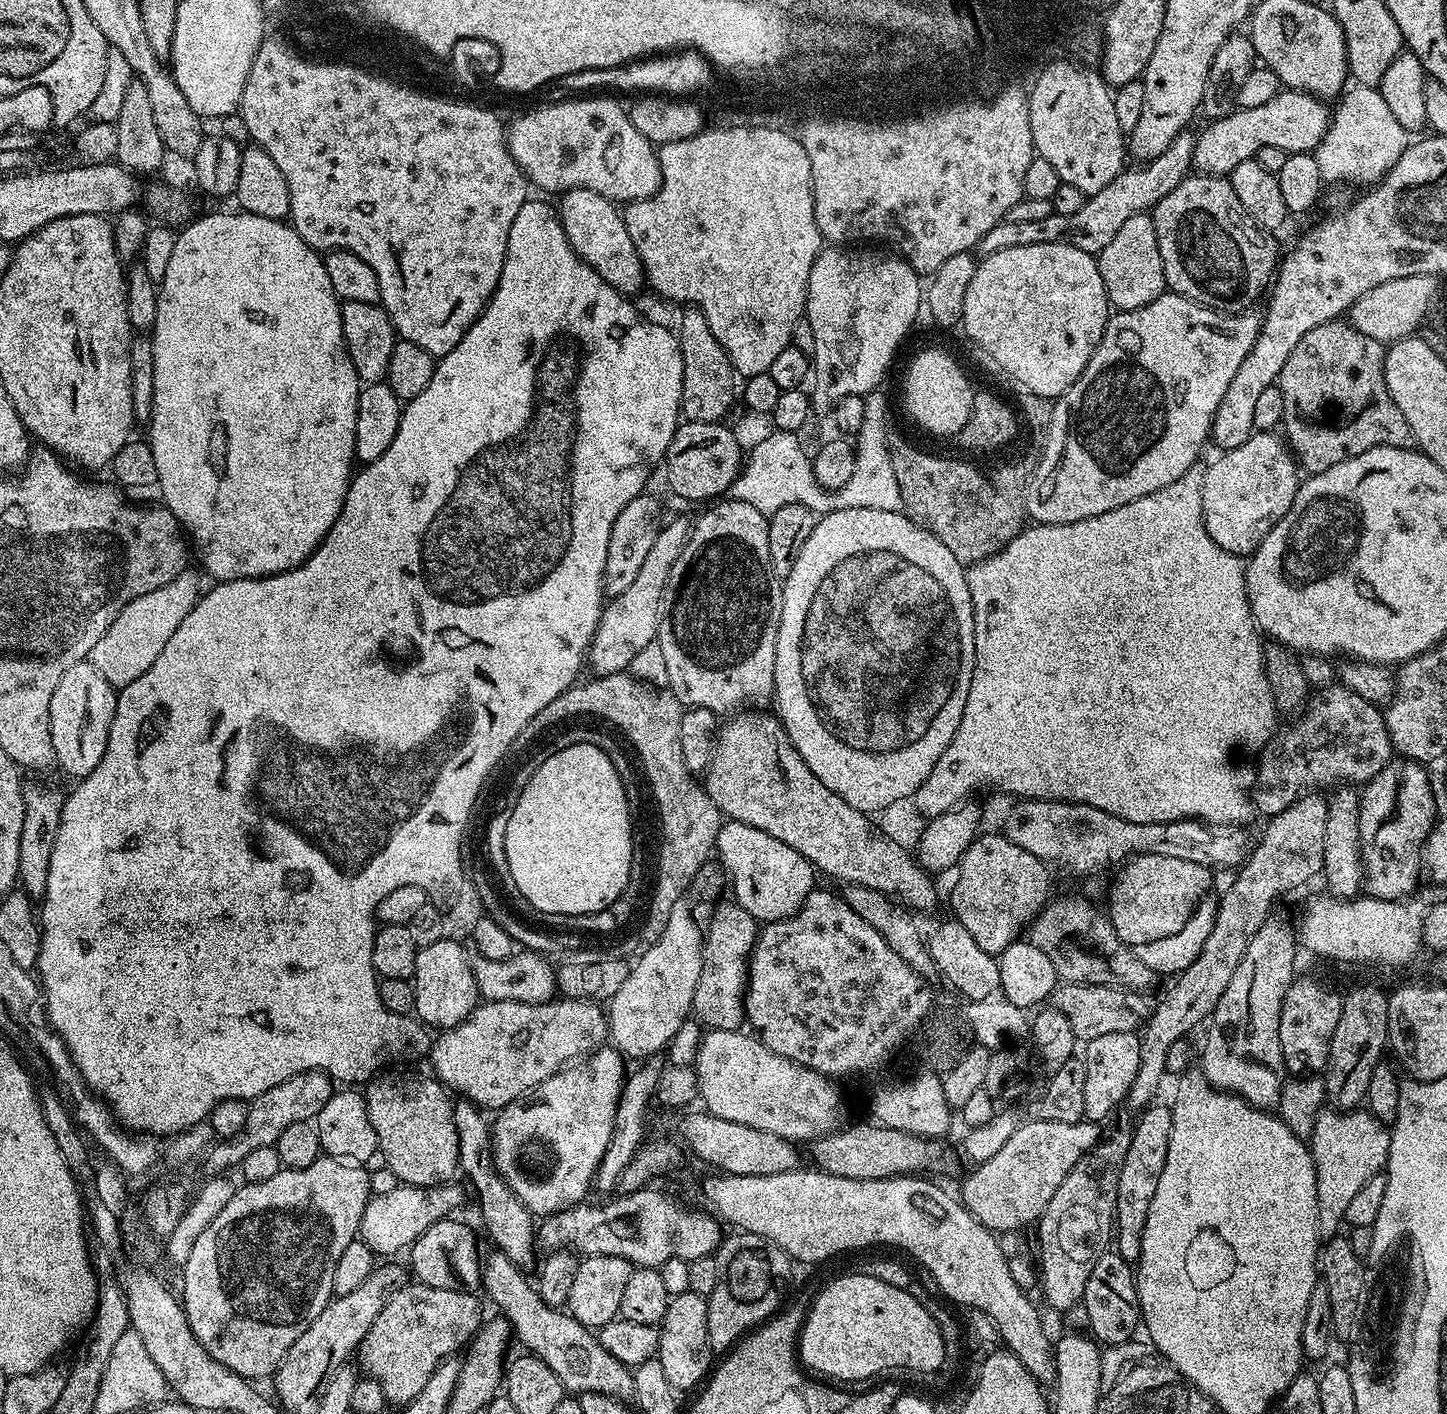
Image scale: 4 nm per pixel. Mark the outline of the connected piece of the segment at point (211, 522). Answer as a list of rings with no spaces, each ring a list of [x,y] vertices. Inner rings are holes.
[[[239,215],[200,216],[188,232],[179,233],[166,278],[158,285],[156,326],[150,332],[154,346],[154,402],[152,418],[146,424],[146,439],[154,450],[158,469],[156,488],[164,495],[163,507],[172,511],[184,529],[195,559],[196,556],[200,559],[199,567],[205,573],[208,571],[216,582],[282,574],[307,560],[316,545],[324,541],[332,522],[340,517],[342,497],[347,494],[350,483],[348,463],[356,460],[354,422],[358,381],[354,362],[348,360],[348,348],[342,343],[340,304],[334,302],[332,290],[326,286],[324,265],[310,254],[308,243],[296,231],[284,232],[283,223]]]

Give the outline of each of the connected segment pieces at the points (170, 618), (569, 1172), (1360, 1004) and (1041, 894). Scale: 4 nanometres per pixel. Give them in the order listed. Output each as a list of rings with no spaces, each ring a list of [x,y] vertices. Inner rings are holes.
[[[189,566],[182,574],[178,574],[178,578],[174,578],[174,582],[166,582],[166,586],[150,590],[150,594],[142,594],[142,598],[134,598],[134,602],[121,610],[118,618],[110,622],[106,634],[98,638],[90,657],[91,664],[102,674],[102,678],[106,678],[106,682],[110,682],[117,690],[122,689],[134,682],[134,678],[142,678],[142,674],[154,666],[154,658],[162,654],[174,630],[182,626],[186,614],[190,614],[190,610],[194,610],[200,601],[198,586],[201,582],[201,573]]]
[[[601,1046],[596,1049],[595,1052],[577,1059],[575,1062],[568,1065],[566,1068],[560,1069],[550,1078],[546,1078],[546,1082],[542,1082],[535,1090],[529,1092],[528,1095],[520,1097],[519,1100],[515,1100],[512,1104],[507,1104],[505,1108],[499,1109],[498,1115],[500,1116],[490,1128],[490,1143],[492,1146],[492,1158],[496,1166],[496,1171],[510,1186],[510,1190],[521,1203],[528,1208],[533,1217],[543,1218],[546,1216],[552,1216],[556,1212],[561,1212],[567,1208],[573,1208],[576,1204],[581,1203],[585,1199],[584,1196],[593,1187],[596,1179],[596,1171],[598,1166],[602,1162],[602,1158],[606,1154],[606,1146],[610,1146],[610,1138],[614,1131],[614,1120],[616,1118],[616,1107],[620,1101],[620,1095],[624,1089],[624,1081],[626,1079],[626,1064],[625,1057],[621,1055],[619,1049],[613,1046]]]
[[[1360,984],[1349,992],[1343,993],[1344,1005],[1342,1018],[1338,1018],[1338,1026],[1334,1029],[1334,1038],[1330,1038],[1328,1051],[1328,1066],[1324,1069],[1324,1095],[1327,1103],[1336,1110],[1356,1110],[1365,1103],[1370,1086],[1370,1074],[1374,1074],[1377,1064],[1381,1063],[1380,1056],[1386,1052],[1388,1044],[1388,996],[1376,984]]]
[[[1004,834],[977,835],[972,845],[962,854],[955,869],[956,885],[952,888],[951,915],[974,937],[974,942],[986,954],[999,957],[1036,919],[1036,915],[1049,903],[1049,865],[1028,850],[1016,846]]]

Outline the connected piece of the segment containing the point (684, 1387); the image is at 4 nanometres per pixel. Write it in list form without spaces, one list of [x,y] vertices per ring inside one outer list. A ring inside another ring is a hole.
[[[687,1291],[669,1299],[666,1314],[659,1322],[658,1359],[662,1362],[662,1371],[666,1374],[666,1382],[670,1382],[670,1386],[675,1388],[677,1393],[684,1394],[691,1388],[699,1389],[705,1383],[706,1377],[713,1367],[714,1353],[710,1346],[710,1334],[706,1322],[707,1313],[707,1299]]]

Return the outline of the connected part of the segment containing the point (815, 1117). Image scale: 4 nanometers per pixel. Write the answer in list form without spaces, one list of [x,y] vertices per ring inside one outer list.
[[[709,1029],[700,1039],[696,1063],[700,1100],[709,1115],[741,1123],[798,1144],[837,1131],[844,1100],[835,1079],[774,1054],[751,1033]]]

